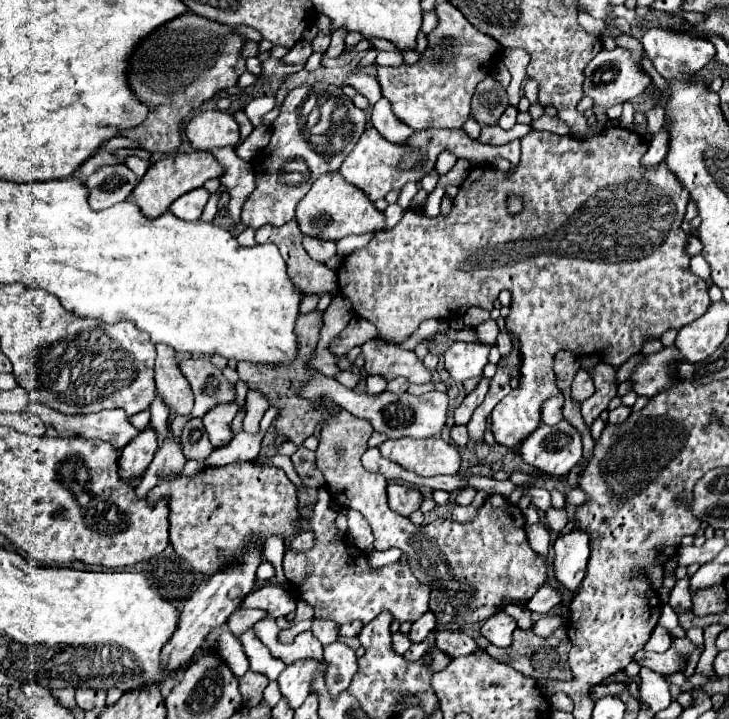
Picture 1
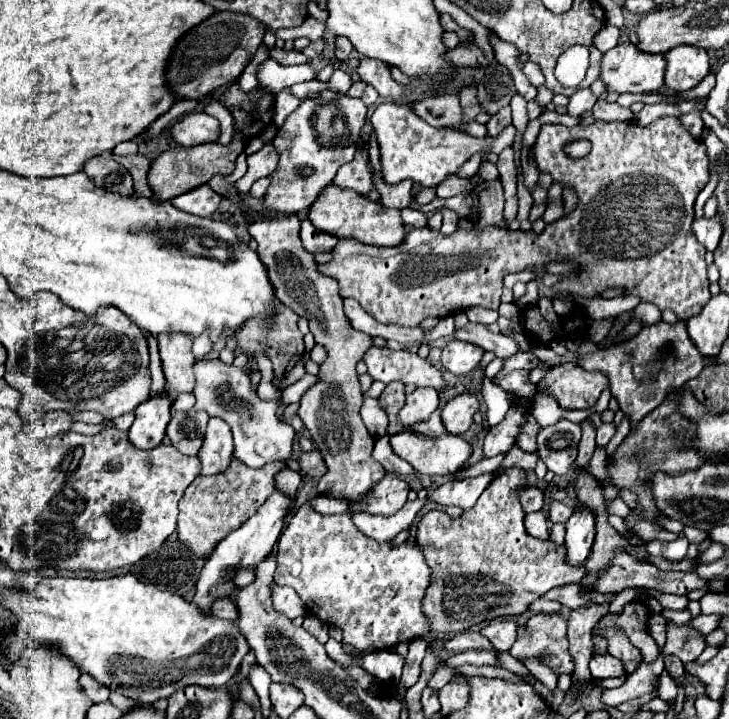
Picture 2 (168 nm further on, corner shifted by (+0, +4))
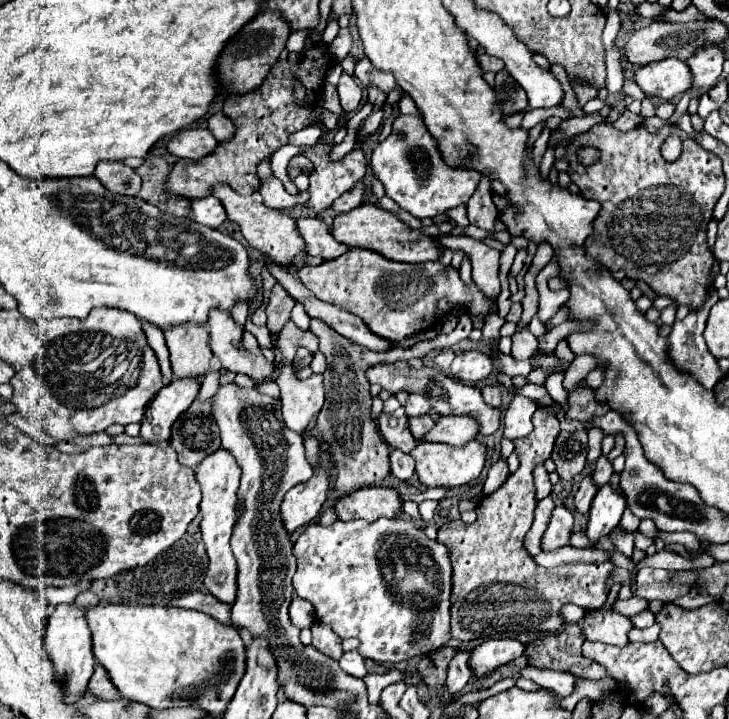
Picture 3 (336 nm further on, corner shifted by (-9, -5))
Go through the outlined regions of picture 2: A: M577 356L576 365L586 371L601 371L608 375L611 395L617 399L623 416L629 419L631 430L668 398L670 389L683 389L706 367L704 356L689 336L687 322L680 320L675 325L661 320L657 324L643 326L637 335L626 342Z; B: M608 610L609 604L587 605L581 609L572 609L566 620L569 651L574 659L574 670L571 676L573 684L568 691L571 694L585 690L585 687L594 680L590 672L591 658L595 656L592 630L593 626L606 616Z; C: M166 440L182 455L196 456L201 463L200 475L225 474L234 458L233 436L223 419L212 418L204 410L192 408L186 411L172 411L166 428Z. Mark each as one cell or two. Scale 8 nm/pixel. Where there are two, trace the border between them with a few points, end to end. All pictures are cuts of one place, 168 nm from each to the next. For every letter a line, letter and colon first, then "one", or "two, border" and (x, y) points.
A: one
B: one
C: two, border (210, 416), (204, 436), (196, 456)

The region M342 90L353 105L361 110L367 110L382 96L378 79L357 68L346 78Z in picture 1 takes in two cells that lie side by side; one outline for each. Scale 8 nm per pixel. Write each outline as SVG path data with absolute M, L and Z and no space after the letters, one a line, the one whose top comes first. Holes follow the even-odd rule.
M356 68L354 72L350 73L346 78L346 84L355 87L363 97L367 98L371 106L382 96L378 79L362 72L361 69Z
M344 84L344 87L342 88L343 93L351 99L351 102L355 107L358 107L361 110L367 110L367 108L370 106L369 101L367 101L366 97L363 97L355 87L351 87L351 85Z

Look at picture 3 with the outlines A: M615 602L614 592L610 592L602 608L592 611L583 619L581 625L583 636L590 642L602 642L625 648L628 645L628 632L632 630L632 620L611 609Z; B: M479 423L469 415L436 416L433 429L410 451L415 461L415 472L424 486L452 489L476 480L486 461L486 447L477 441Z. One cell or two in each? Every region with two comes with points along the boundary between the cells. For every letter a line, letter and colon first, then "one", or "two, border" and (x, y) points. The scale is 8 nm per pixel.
A: one
B: two, border (475, 439), (459, 446), (441, 441), (422, 440)

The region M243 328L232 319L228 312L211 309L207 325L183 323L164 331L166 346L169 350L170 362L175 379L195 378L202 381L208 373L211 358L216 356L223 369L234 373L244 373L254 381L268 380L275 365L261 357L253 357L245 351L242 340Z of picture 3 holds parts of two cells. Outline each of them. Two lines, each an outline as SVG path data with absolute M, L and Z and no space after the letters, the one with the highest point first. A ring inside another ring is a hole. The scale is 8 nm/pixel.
M211 309L207 322L209 345L212 354L220 360L223 369L244 373L254 381L268 380L275 365L261 357L253 357L245 351L242 340L243 328L232 319L228 312Z
M183 323L164 331L175 379L202 381L213 357L209 345L209 327Z

